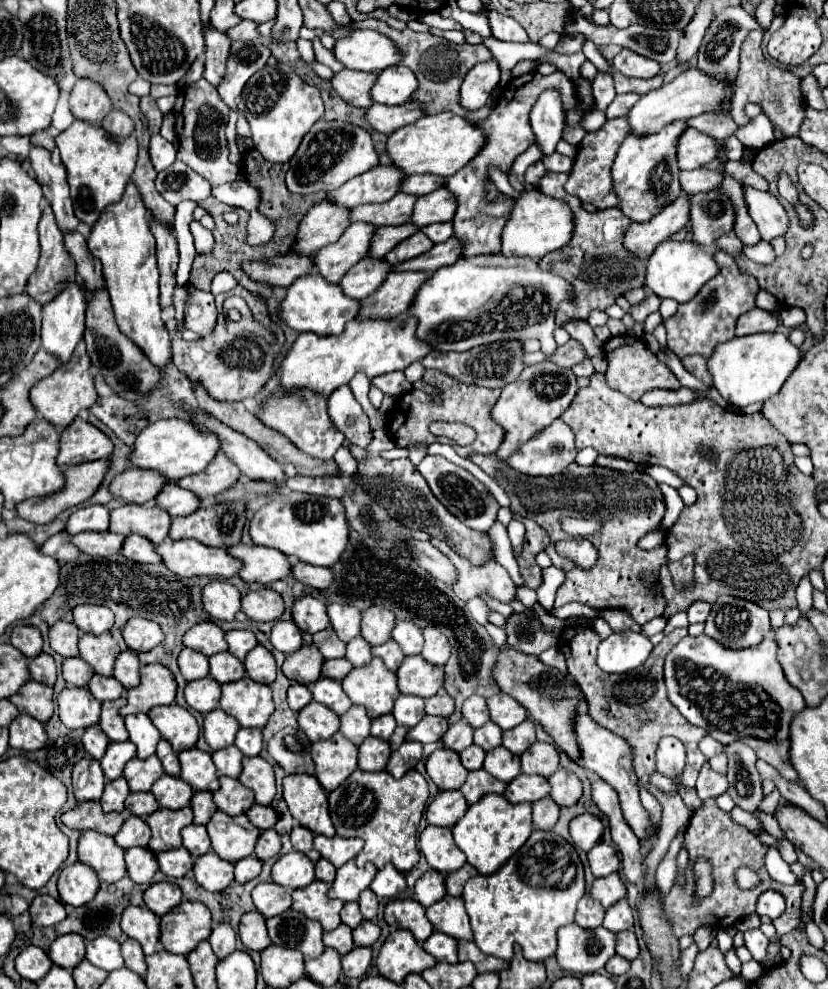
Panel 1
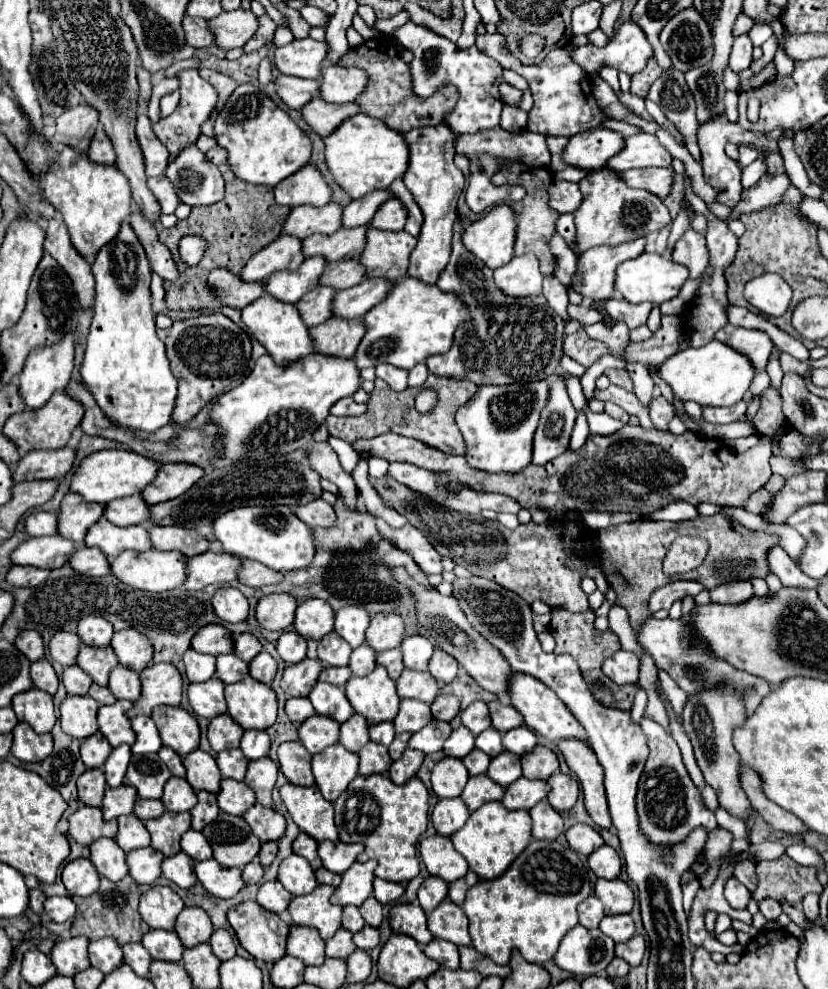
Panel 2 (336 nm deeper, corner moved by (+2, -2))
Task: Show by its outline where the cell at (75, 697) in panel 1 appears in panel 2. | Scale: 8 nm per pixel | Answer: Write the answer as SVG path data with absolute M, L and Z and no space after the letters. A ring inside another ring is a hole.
M68 696L60 704L60 722L62 730L70 734L72 738L86 738L98 732L98 722L96 722L96 712L98 704L90 696Z

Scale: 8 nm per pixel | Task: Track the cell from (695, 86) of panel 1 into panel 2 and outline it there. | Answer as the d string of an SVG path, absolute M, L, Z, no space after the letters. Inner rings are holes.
M596 126L592 130L582 130L582 134L570 138L564 150L564 160L578 168L598 170L604 168L608 160L622 150L624 150L622 132Z

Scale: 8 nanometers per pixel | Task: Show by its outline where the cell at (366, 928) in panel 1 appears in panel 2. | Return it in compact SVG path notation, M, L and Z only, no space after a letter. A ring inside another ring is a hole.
M364 926L360 932L354 934L354 944L360 950L372 950L374 946L378 946L378 942L380 942L380 934L372 926Z

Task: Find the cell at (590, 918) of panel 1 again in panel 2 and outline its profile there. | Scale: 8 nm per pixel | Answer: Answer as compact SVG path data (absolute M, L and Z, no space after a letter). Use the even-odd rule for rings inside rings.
M594 894L590 898L586 898L580 906L578 906L578 918L580 924L586 928L598 928L600 920L604 918L604 908L602 902L594 898Z

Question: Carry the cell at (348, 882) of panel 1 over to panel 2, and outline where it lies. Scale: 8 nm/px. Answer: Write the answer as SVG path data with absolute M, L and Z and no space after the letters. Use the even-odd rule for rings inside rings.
M376 860L368 862L354 862L344 874L342 882L336 888L332 902L340 906L360 906L370 894L372 894L372 880L374 880L374 868L378 866Z

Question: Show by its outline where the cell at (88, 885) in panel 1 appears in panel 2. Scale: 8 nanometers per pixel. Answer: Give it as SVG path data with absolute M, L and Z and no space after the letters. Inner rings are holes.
M72 860L62 870L62 882L70 896L88 896L96 892L100 878L90 860Z

